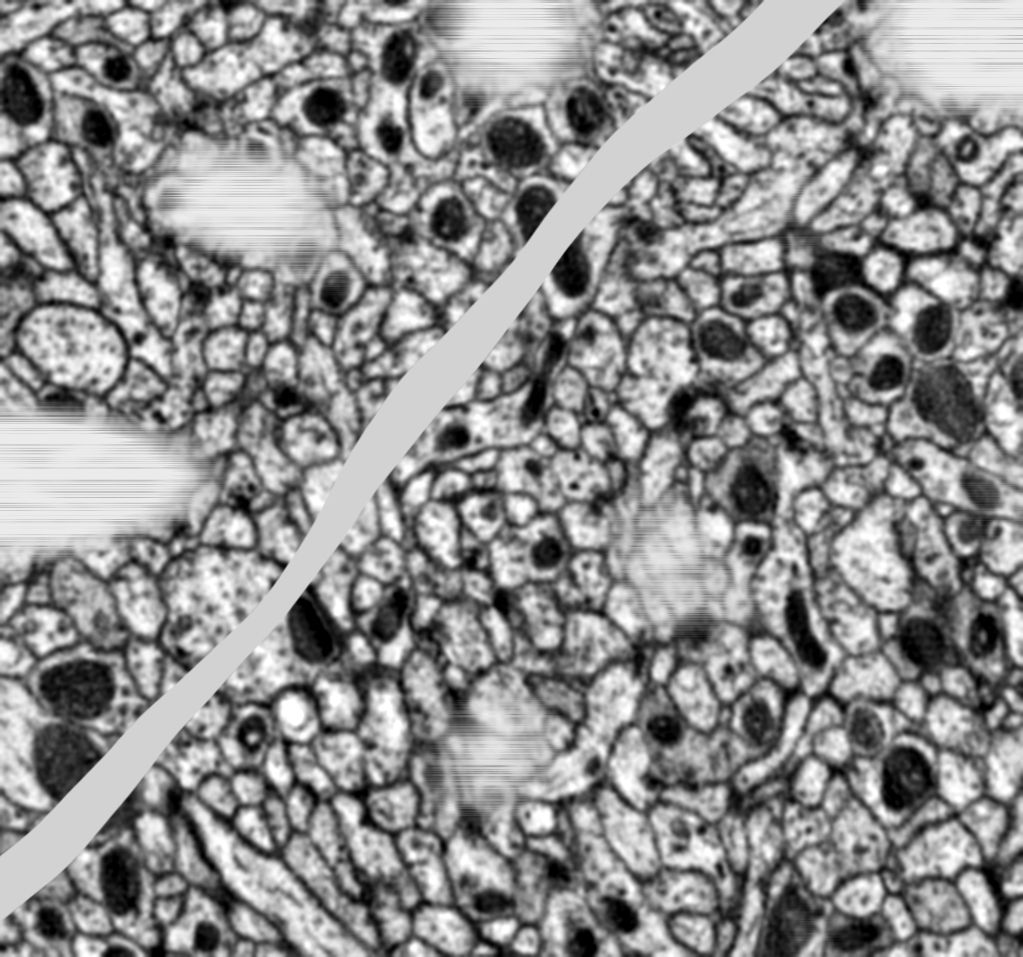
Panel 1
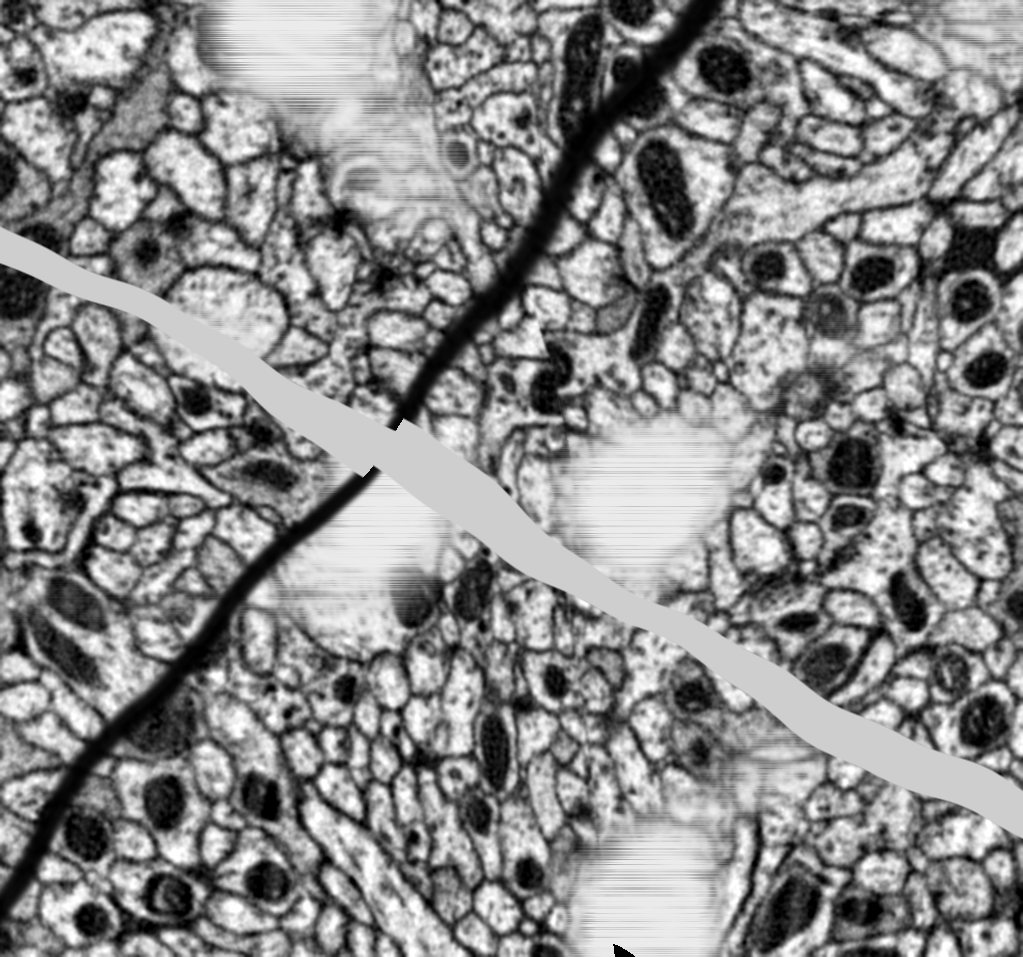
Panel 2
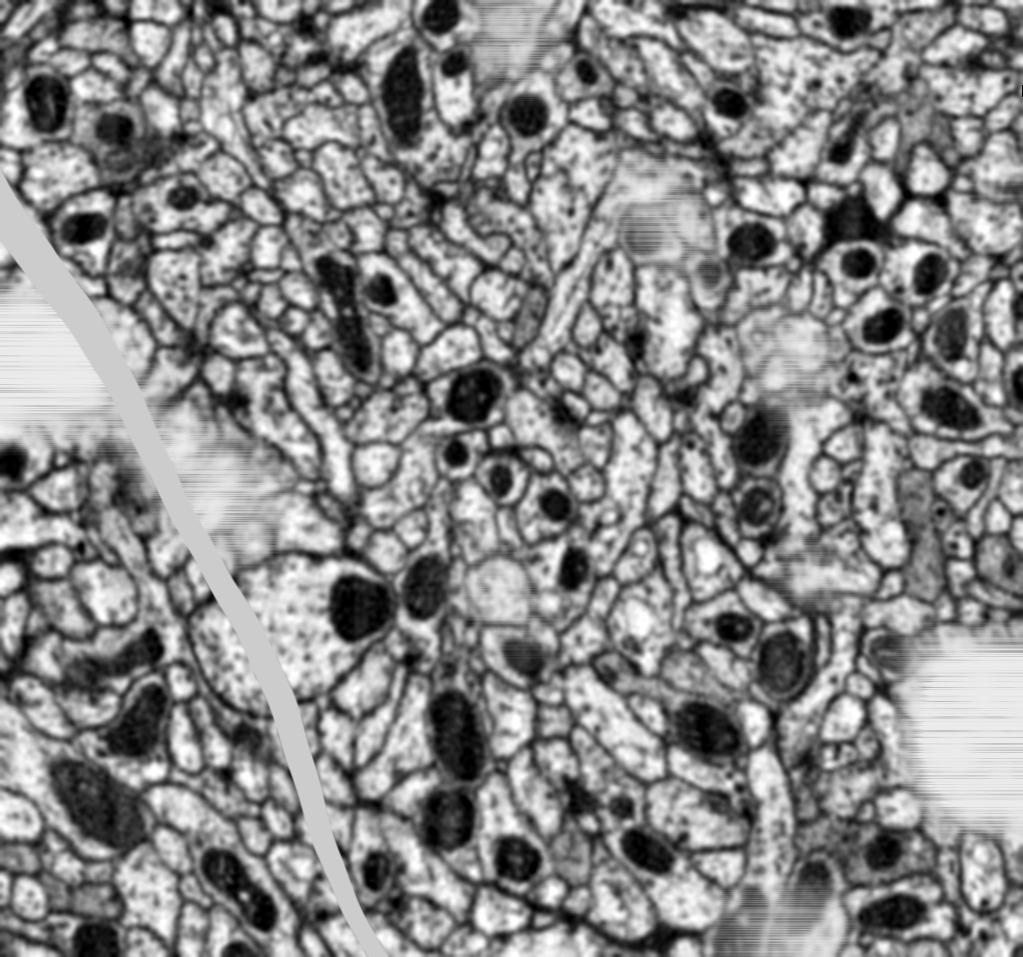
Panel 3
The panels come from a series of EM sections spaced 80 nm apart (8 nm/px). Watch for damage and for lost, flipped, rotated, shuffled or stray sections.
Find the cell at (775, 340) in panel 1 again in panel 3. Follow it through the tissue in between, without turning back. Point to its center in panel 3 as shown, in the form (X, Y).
(756, 288)

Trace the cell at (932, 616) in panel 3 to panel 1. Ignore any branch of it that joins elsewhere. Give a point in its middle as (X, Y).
(876, 677)

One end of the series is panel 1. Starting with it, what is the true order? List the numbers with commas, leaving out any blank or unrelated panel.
1, 2, 3

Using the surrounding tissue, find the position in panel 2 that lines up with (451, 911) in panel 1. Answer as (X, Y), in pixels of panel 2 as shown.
(497, 884)

